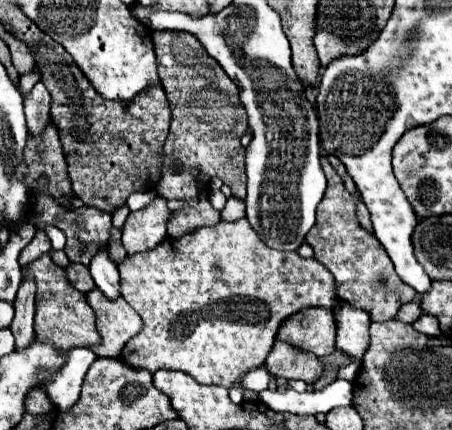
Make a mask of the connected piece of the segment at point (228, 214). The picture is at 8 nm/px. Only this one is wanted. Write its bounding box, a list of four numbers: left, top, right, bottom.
[221,197,245,221]

